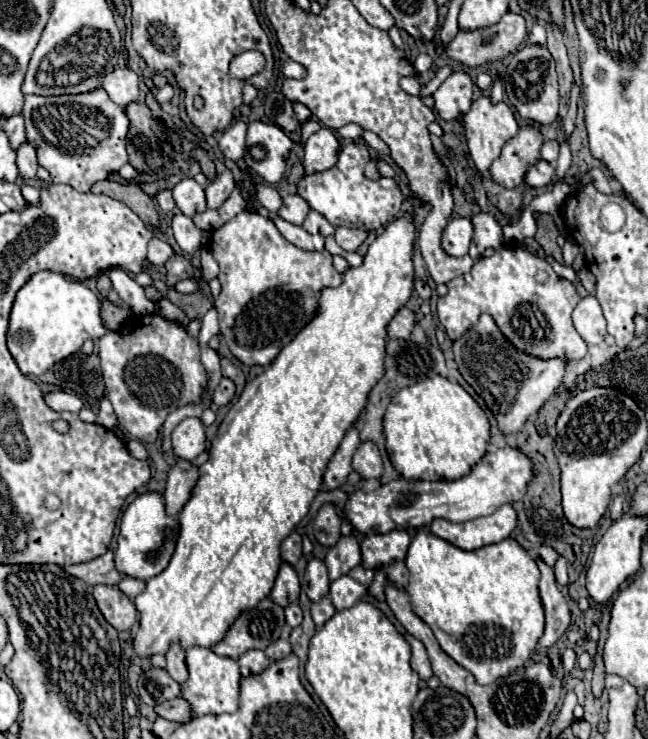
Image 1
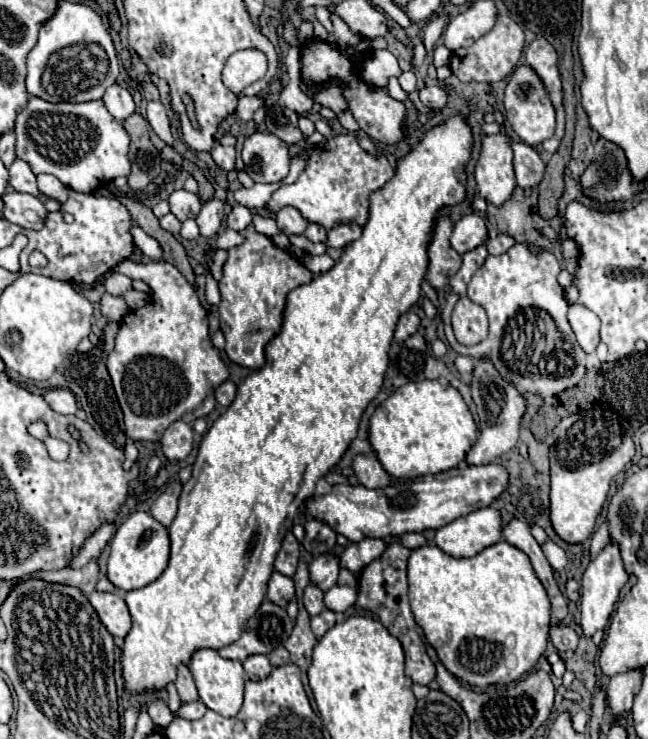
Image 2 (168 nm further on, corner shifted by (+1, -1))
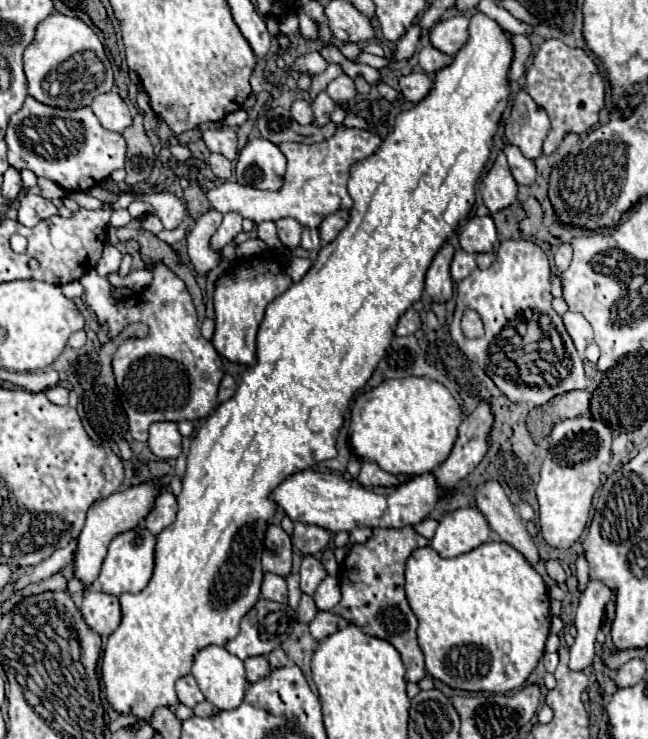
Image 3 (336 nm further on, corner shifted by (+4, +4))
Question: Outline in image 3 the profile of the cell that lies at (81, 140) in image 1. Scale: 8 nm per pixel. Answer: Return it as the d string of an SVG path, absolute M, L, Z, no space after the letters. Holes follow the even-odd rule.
M28 96L24 106L12 116L6 132L8 162L16 170L30 168L36 176L50 178L66 192L86 192L96 182L124 168L126 142L118 132L106 130L90 106L76 110L52 108Z

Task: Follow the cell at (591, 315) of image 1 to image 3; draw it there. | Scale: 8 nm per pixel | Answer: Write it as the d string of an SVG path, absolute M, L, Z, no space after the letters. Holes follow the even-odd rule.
M566 312L566 314L562 316L562 320L564 320L564 326L566 326L568 334L572 336L578 352L584 352L586 346L594 340L590 322L588 322L582 314L578 314L578 312Z

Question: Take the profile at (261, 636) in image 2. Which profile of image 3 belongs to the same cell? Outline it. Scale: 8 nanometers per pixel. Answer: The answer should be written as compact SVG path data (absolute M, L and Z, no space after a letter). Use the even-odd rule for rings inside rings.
M260 598L254 608L244 616L242 624L240 624L240 634L236 638L232 638L224 648L238 656L240 660L250 658L250 656L268 656L268 662L272 668L280 668L280 666L288 666L290 660L284 654L282 648L276 648L284 642L284 638L288 638L290 630L294 626L294 610L288 604L278 604L266 598ZM276 648L276 650L274 650Z

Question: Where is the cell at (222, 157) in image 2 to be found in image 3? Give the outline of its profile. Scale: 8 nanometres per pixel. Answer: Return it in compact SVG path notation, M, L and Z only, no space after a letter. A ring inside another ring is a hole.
M210 154L208 160L212 172L220 178L220 180L228 180L232 176L232 162L228 158L224 158L222 154Z

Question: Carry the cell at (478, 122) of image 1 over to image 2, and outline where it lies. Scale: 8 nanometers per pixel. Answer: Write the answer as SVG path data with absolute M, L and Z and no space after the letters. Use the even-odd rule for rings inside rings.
M503 133L483 135L481 157L475 167L479 195L497 207L505 203L517 187L513 175L513 151L509 143L509 137Z

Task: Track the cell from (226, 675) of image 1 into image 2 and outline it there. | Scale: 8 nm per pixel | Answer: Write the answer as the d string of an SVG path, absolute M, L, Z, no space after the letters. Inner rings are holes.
M199 649L195 651L191 659L191 673L195 679L195 685L199 689L201 701L215 713L223 717L233 717L243 705L243 667L239 661L223 659L215 649Z

